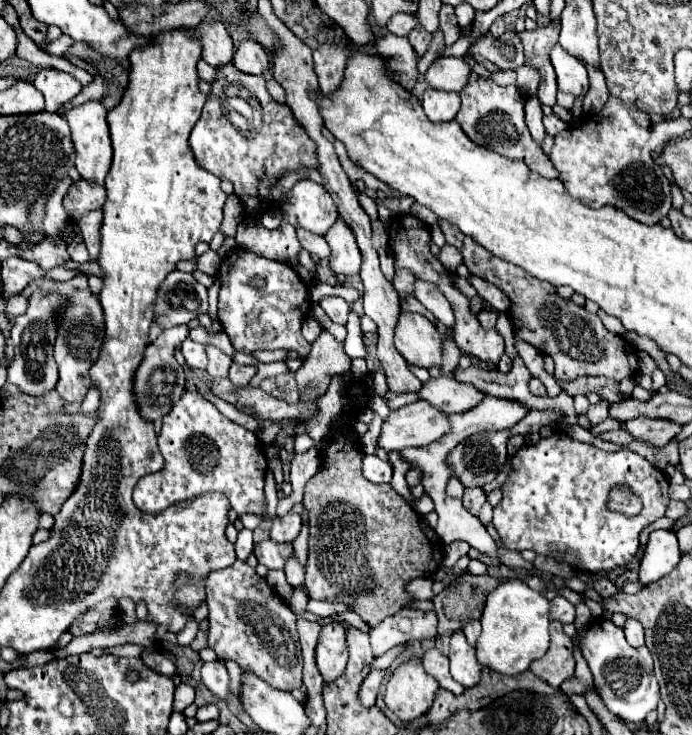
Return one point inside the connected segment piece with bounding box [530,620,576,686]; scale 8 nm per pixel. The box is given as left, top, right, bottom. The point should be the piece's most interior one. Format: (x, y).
(557, 665)

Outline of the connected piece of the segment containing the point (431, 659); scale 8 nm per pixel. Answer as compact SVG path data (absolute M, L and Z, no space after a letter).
M438 648L426 650L424 656L422 656L422 664L424 664L426 672L438 680L440 688L450 690L452 694L462 694L462 692L464 692L462 684L458 684L458 682L450 676L450 670L448 670L448 658L446 658Z

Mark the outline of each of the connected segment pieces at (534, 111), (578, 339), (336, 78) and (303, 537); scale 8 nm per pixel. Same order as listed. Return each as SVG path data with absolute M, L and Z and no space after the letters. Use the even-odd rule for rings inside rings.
M530 96L526 100L526 126L532 134L532 138L542 146L544 142L544 136L546 136L546 130L544 130L544 124L542 124L542 110L540 110L540 102L536 100L536 96Z
M438 220L438 224L446 236L446 242L460 248L468 270L508 294L512 302L508 314L514 326L514 334L554 360L556 378L576 380L578 376L606 376L610 380L620 382L638 372L636 348L630 346L622 336L606 330L598 314L590 314L584 308L576 306L572 300L560 298L550 282L542 282L524 272L522 268L492 256L486 248L482 248L472 238L464 236L458 228L454 228L454 224L446 220Z
M316 48L314 50L314 70L320 80L322 94L330 96L338 90L344 78L344 68L348 60L346 54L348 54L346 48Z
M308 520L302 524L302 530L300 530L300 536L294 540L294 552L296 552L296 558L300 562L300 566L306 568L306 562L308 562L308 538L310 538L310 524Z

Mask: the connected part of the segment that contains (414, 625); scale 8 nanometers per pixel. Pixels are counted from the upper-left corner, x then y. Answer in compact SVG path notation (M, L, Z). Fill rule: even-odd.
M400 610L398 614L382 620L378 626L370 630L370 644L374 656L382 656L390 648L410 642L410 640L424 640L436 638L436 624L438 618L434 612L422 610Z

